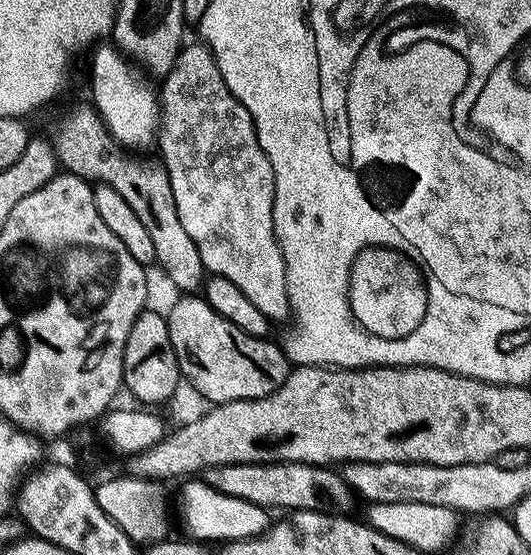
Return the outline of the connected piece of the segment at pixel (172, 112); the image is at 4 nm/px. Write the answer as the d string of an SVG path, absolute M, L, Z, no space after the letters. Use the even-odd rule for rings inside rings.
M204 42L182 46L177 55L175 65L169 69L168 75L164 76L162 87L159 87L159 130L155 136L156 146L161 146L161 159L163 170L169 174L171 181L171 193L175 193L175 209L179 213L179 221L183 221L183 229L187 229L187 237L195 243L195 249L199 249L202 268L214 275L227 277L231 285L239 285L243 293L247 293L249 300L254 303L270 320L290 318L289 298L285 296L285 262L281 256L281 246L273 232L273 202L275 201L275 177L271 169L271 161L267 153L263 153L263 145L259 145L257 130L253 124L251 113L235 97L223 77L217 58L209 50Z

